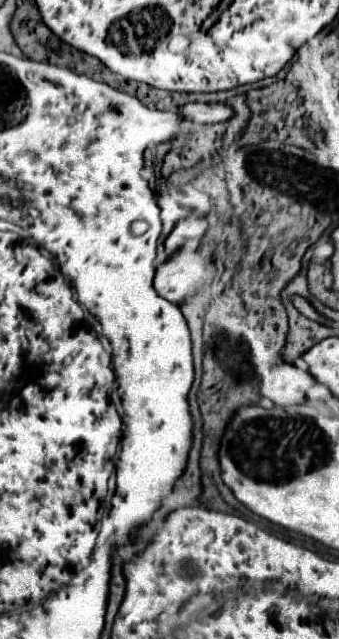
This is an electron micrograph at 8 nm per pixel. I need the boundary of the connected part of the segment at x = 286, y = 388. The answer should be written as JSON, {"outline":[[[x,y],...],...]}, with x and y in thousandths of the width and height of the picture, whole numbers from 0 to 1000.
{"outline":[[[817,571],[770,603],[770,618],[799,624],[823,637],[888,634],[906,624],[906,612],[923,603],[923,590],[870,571]]]}

